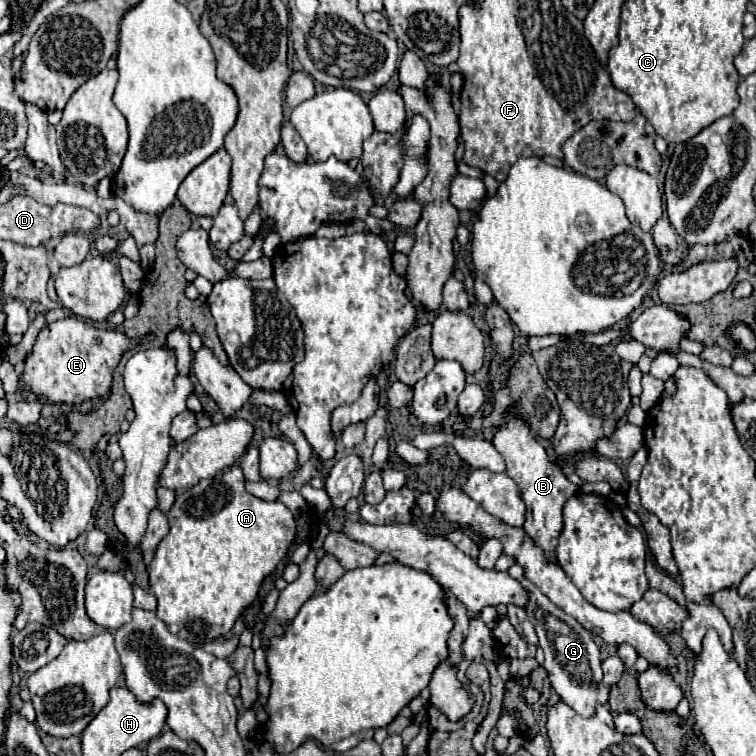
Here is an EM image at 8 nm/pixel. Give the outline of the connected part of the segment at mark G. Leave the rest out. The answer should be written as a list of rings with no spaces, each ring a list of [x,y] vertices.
[[[518,564],[510,566],[508,574],[520,580],[530,592],[526,614],[536,628],[536,634],[540,640],[538,646],[544,650],[544,656],[546,656],[544,668],[548,672],[552,688],[556,690],[556,694],[560,696],[564,704],[576,710],[576,714],[580,714],[582,718],[590,718],[592,714],[596,714],[596,706],[604,706],[610,698],[610,688],[604,686],[604,680],[602,680],[602,668],[600,668],[602,660],[600,660],[598,644],[592,640],[592,634],[584,630],[584,626],[580,626],[576,618],[568,616],[564,610],[554,606],[530,580],[524,578],[522,566]]]

